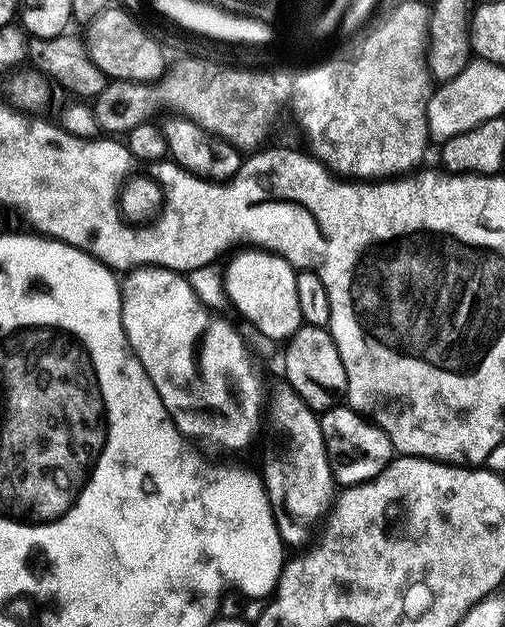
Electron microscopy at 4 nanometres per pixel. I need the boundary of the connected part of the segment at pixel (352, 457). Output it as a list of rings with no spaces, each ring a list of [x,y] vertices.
[[[337,407],[323,410],[319,414],[322,435],[326,443],[326,455],[332,468],[332,478],[337,486],[347,487],[349,485],[360,485],[364,481],[373,481],[384,468],[392,461],[394,450],[390,439],[376,425],[372,424],[369,418],[358,414],[347,407]]]

